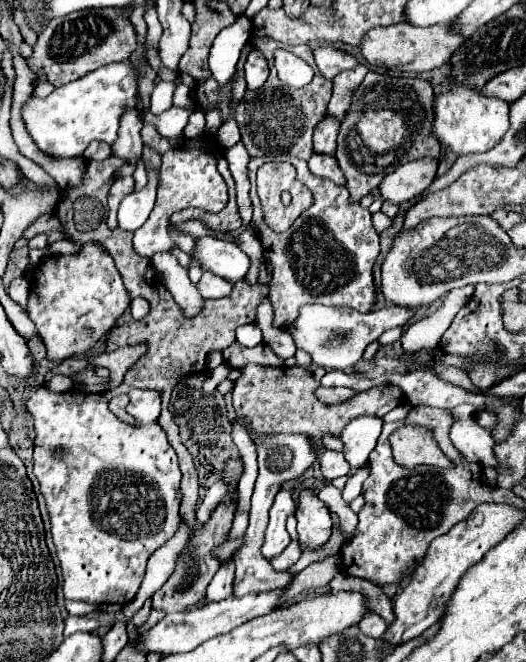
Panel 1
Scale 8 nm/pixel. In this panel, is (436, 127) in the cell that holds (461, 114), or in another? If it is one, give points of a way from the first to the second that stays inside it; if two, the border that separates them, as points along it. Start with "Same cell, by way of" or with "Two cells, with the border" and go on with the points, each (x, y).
Same cell, by way of (456, 131)

